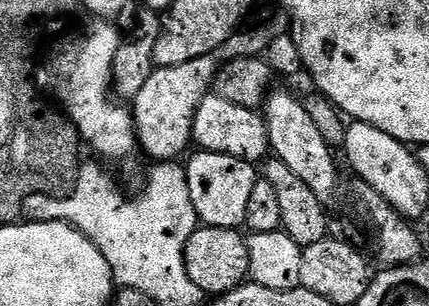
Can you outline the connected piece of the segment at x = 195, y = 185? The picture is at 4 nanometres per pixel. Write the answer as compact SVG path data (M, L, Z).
M195 150L190 160L185 160L188 193L199 220L207 227L241 228L246 221L248 201L252 198L252 185L260 178L255 164L240 157L228 157L224 153Z

